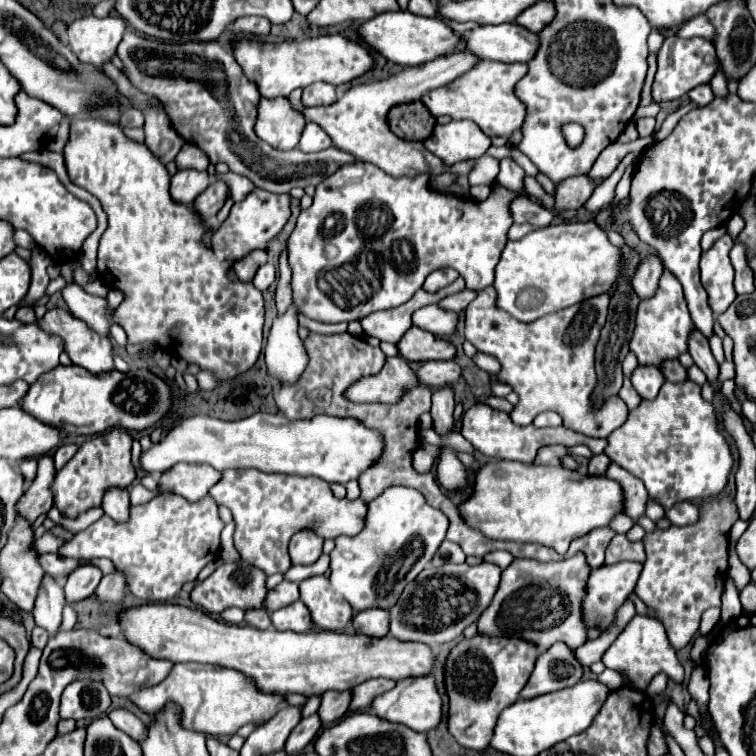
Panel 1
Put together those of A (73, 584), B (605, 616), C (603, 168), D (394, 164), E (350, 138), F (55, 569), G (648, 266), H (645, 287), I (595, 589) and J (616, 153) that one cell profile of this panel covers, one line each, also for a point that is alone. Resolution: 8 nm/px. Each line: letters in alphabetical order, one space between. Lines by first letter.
A
B I
C J
D E
F
G H

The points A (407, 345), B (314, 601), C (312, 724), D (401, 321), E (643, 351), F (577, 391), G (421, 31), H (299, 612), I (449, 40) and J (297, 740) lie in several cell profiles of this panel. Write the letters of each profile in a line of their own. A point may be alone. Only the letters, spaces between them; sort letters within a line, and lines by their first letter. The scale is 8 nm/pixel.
A
B
C J
D
E
F
G I
H

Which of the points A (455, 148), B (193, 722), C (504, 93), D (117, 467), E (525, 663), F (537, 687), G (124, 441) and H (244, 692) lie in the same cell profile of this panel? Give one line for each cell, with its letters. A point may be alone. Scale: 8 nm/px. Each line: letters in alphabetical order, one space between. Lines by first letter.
A
B H
C
D G
E
F

